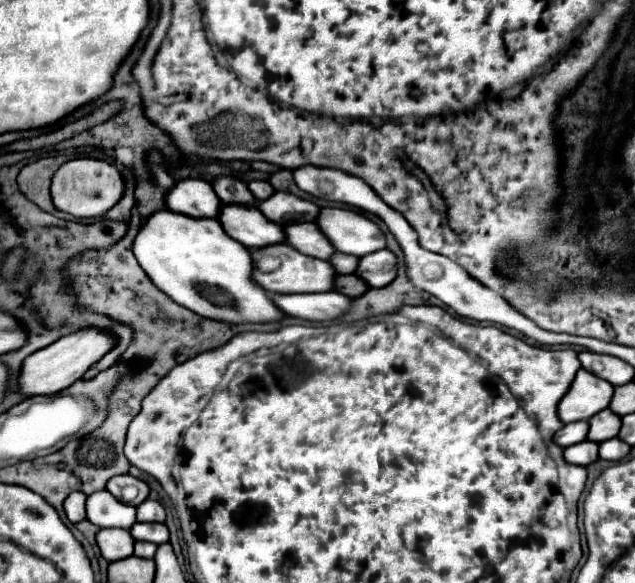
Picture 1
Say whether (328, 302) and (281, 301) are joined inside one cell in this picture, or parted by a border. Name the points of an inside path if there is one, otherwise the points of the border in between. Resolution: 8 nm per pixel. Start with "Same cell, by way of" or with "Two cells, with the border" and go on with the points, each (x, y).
Same cell, by way of (304, 304)

